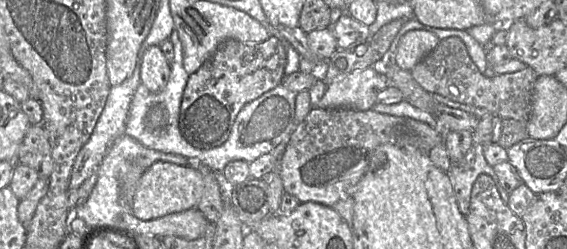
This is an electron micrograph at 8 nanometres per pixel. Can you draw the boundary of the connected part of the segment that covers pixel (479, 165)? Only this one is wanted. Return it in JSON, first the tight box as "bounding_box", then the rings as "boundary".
{"bounding_box":[446,141,508,216],"boundary":[[[474,141],[464,157],[458,162],[450,162],[450,168],[446,172],[456,197],[460,212],[466,216],[470,206],[472,186],[480,174],[491,177],[501,197],[508,205],[508,194],[501,186],[497,175],[483,156],[482,144]]]}

